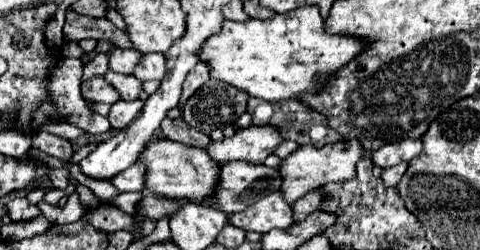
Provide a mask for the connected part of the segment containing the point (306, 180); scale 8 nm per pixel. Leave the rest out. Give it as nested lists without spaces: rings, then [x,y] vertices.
[[[358,139],[352,141],[340,141],[340,143],[332,143],[332,145],[324,145],[324,147],[314,147],[314,145],[302,145],[298,147],[290,157],[286,157],[280,165],[282,171],[282,193],[284,199],[288,203],[294,203],[296,199],[304,197],[306,193],[324,187],[326,183],[332,181],[348,181],[356,177],[356,163],[364,157],[370,155],[372,151],[364,149]]]

